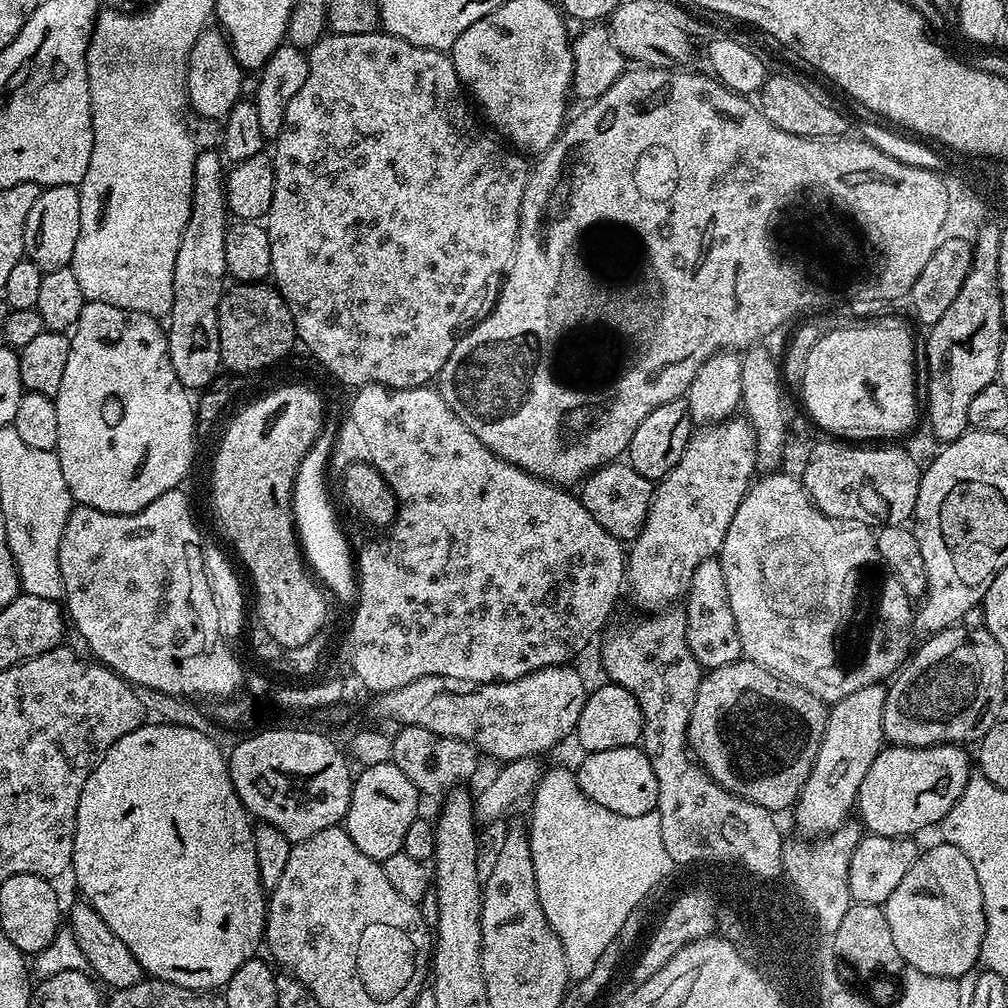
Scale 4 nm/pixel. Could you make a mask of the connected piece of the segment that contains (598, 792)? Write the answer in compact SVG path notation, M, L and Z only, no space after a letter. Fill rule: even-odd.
M643 747L598 750L587 753L583 758L585 760L581 762L580 768L575 769L576 781L582 794L586 794L586 798L590 798L590 802L598 802L598 806L606 806L606 810L614 810L614 814L622 814L626 818L638 818L642 814L656 811L658 778L654 778L654 766L650 766L650 758L644 753Z

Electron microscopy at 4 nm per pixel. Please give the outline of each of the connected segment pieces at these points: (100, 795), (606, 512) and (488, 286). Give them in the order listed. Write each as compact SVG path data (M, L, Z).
M144 723L141 728L118 738L110 750L98 762L98 766L86 778L76 811L76 833L72 851L71 871L76 872L76 884L80 887L83 899L99 914L102 922L126 942L126 950L134 954L141 969L149 977L165 980L183 988L197 990L216 990L227 984L228 979L248 960L257 955L256 947L264 940L264 921L266 919L266 892L260 887L258 858L254 854L254 824L250 813L232 785L228 773L225 753L220 753L221 745L198 730L173 724Z
M613 462L597 468L592 475L579 485L580 501L590 510L594 522L602 526L614 539L621 542L635 540L646 522L648 505L652 502L653 481L647 480L638 470L634 470L627 462Z
M377 30L341 36L326 34L307 53L307 58L306 82L302 82L302 90L290 98L284 128L274 138L276 149L270 152L274 166L274 198L270 202L266 227L270 238L271 279L294 318L297 341L308 347L307 355L313 361L316 359L334 379L351 386L385 384L388 388L423 388L439 377L462 330L483 320L496 305L500 286L513 263L516 240L518 244L522 236L520 209L526 204L530 164L519 151L505 146L483 123L476 121L473 105L448 52L414 46L389 32Z

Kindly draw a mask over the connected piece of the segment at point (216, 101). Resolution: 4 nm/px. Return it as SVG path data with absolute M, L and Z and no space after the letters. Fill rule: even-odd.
M209 26L196 39L188 55L187 103L196 107L198 115L216 122L223 121L237 100L241 99L240 87L244 84L244 76L245 69L241 68L228 37L219 27Z

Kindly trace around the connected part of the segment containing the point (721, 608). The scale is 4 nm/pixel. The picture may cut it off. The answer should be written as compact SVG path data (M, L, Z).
M719 559L704 560L694 570L686 593L684 621L686 622L686 642L690 652L700 663L701 669L711 670L718 666L733 664L741 659L738 626L734 626L734 614L730 610L730 594L726 594L726 574L722 574Z

